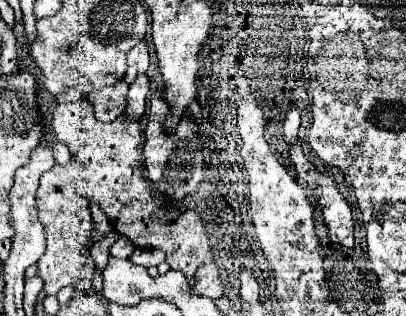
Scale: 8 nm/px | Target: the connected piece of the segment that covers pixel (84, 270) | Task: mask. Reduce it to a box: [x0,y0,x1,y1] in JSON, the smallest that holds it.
[37,166,95,296]

